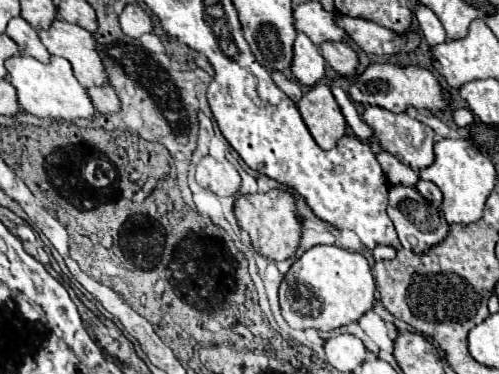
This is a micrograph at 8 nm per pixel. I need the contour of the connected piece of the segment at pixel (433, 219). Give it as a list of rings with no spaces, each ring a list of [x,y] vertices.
[[[391,186],[387,214],[389,214],[391,222],[395,224],[401,246],[415,252],[415,254],[425,254],[447,238],[447,232],[449,232],[447,220],[443,218],[443,214],[439,214],[439,208],[433,206],[431,202],[427,202],[415,188]]]

